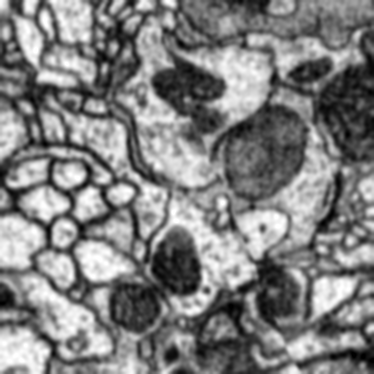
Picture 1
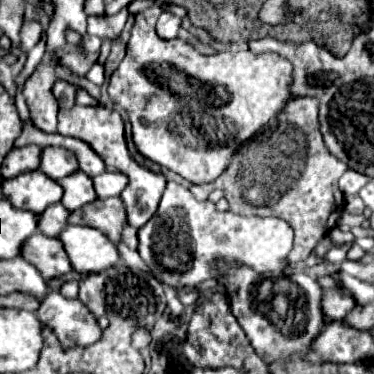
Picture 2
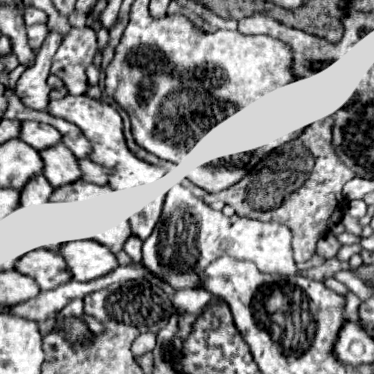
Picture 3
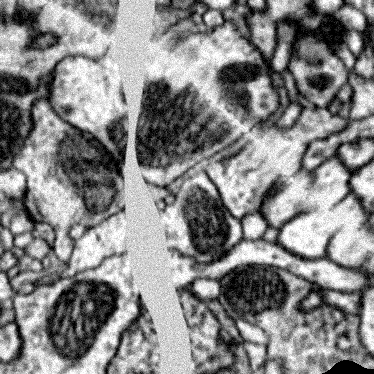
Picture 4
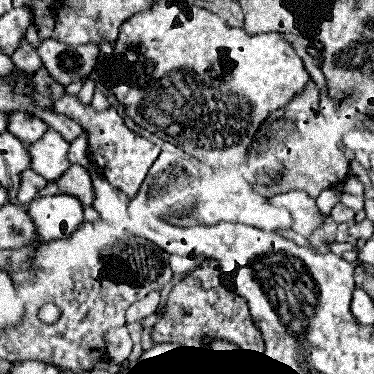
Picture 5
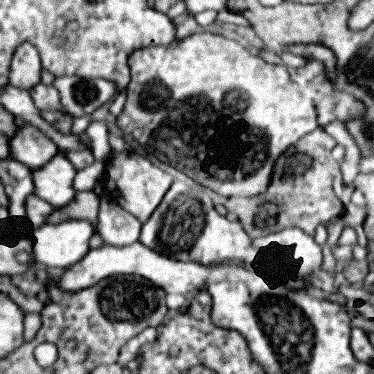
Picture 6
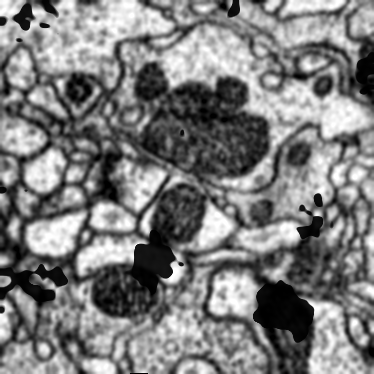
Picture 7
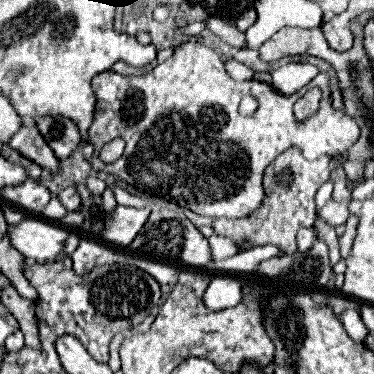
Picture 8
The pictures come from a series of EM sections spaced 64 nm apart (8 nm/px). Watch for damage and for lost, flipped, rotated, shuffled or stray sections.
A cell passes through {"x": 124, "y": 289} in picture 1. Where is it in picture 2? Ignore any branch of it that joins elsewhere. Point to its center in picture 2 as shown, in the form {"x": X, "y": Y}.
{"x": 131, "y": 299}

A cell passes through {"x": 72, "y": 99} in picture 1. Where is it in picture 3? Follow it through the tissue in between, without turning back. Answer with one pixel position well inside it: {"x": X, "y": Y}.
{"x": 59, "y": 91}

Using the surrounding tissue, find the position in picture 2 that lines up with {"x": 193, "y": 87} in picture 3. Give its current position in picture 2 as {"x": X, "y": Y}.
{"x": 200, "y": 101}

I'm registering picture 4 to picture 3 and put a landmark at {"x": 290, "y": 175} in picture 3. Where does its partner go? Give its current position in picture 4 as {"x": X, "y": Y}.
{"x": 80, "y": 167}

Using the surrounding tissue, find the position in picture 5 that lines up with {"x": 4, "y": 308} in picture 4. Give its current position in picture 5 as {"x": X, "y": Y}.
{"x": 365, "y": 273}

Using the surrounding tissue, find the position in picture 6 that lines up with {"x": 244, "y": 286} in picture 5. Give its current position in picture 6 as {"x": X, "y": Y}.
{"x": 241, "y": 325}

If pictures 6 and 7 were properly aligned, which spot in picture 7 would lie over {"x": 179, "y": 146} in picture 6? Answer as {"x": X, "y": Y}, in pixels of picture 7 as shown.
{"x": 174, "y": 139}

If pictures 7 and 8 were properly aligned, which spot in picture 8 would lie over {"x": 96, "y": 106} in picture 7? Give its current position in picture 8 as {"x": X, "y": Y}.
{"x": 75, "y": 141}

